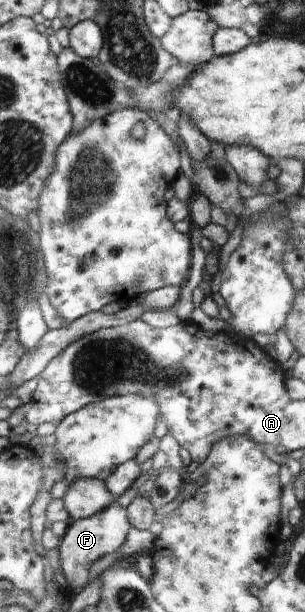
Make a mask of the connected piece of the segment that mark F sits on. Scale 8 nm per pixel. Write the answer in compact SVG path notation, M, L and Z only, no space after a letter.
M113 502L109 508L101 510L101 514L95 516L74 519L73 524L68 525L65 536L60 538L60 571L68 582L68 588L79 593L89 583L89 570L93 562L101 556L117 552L117 548L125 542L125 536L129 532L129 520L125 508L121 508L117 502Z

